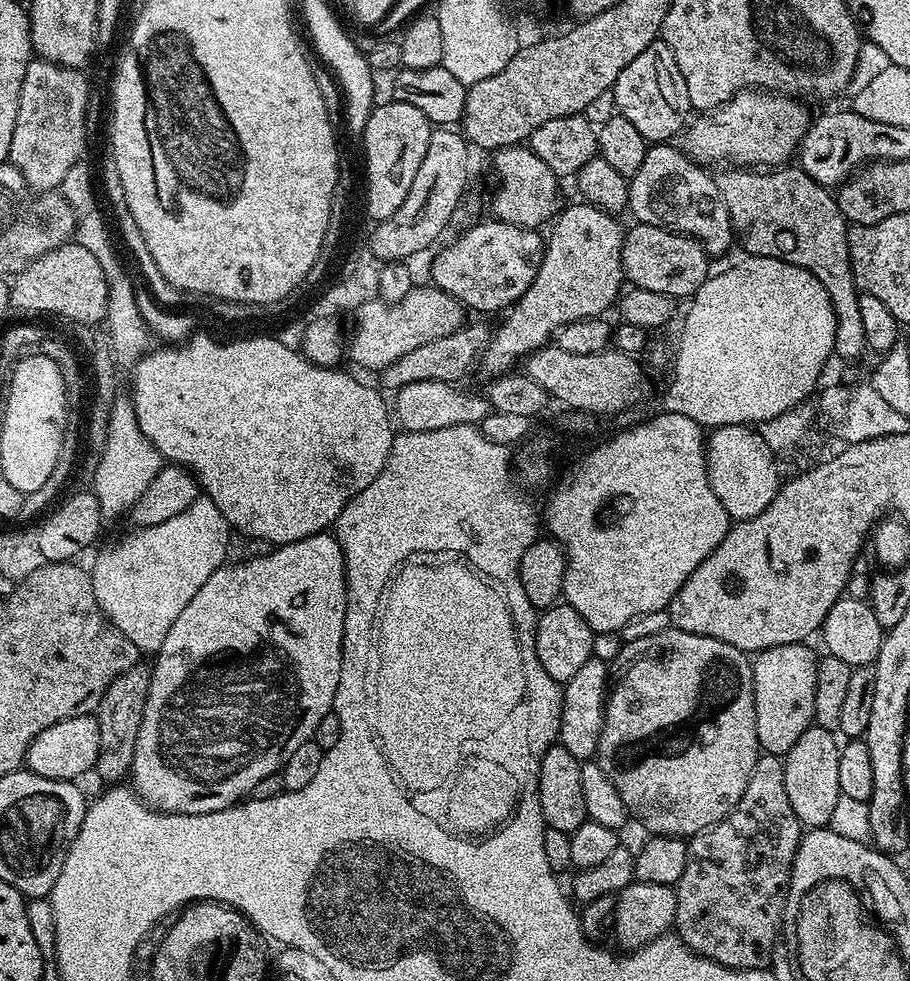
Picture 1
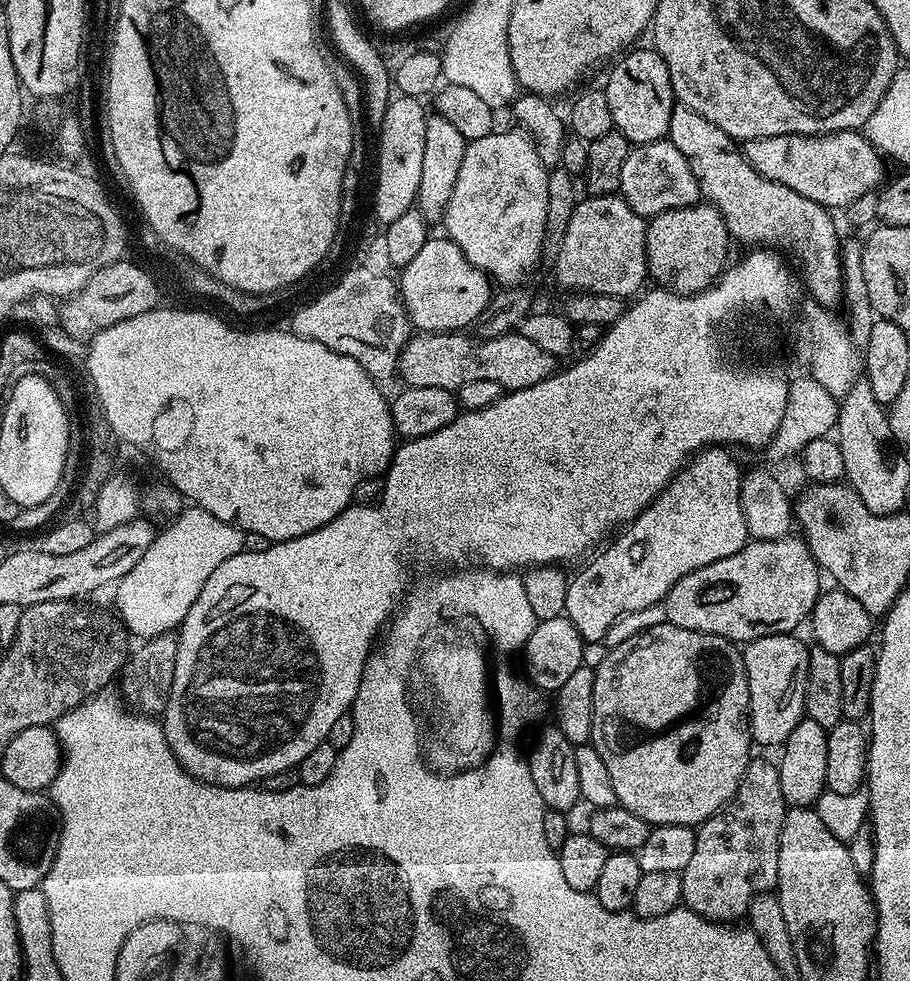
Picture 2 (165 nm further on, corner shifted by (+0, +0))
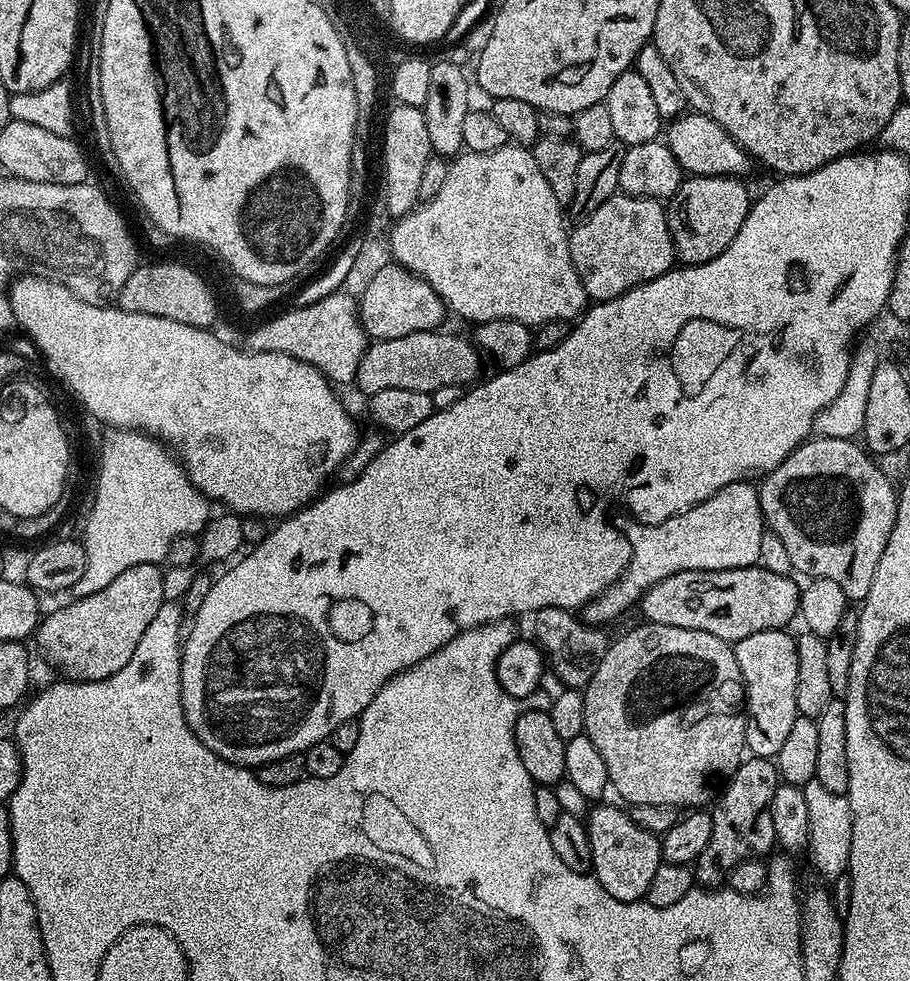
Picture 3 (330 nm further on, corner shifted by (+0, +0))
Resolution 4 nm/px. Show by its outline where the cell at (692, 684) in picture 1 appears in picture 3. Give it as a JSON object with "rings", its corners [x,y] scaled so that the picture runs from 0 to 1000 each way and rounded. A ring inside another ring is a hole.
{"rings":[[[727,634],[720,635],[703,636],[700,640],[692,641],[687,648],[681,648],[678,652],[676,649],[660,668],[657,679],[651,682],[648,695],[640,701],[642,707],[641,749],[646,750],[648,756],[653,756],[657,769],[662,769],[662,777],[666,777],[666,789],[671,806],[674,808],[677,806],[687,815],[685,817],[687,821],[709,820],[710,822],[736,822],[744,826],[769,826],[784,819],[792,800],[815,782],[813,770],[819,770],[820,767],[818,753],[822,739],[818,695],[813,692],[809,662],[797,649],[776,646],[774,640],[751,640],[749,638],[732,638]]]}

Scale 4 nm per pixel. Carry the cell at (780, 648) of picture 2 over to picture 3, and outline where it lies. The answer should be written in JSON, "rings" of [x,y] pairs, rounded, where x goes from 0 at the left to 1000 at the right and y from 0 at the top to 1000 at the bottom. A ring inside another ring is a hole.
{"rings":[[[836,640],[833,646],[812,649],[807,660],[813,692],[818,695],[818,716],[822,731],[818,761],[831,771],[852,773],[855,765],[859,765],[859,755],[868,749],[877,729],[873,712],[873,702],[877,700],[875,648],[866,645],[866,642]]]}

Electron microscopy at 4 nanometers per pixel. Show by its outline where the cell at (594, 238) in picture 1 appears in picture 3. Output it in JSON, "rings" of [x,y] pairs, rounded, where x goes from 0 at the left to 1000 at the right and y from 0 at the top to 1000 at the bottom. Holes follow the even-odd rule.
{"rings":[[[689,198],[673,200],[666,206],[662,206],[657,214],[653,214],[636,225],[632,231],[633,233],[631,231],[627,233],[624,243],[624,254],[647,307],[658,308],[679,304],[695,294],[732,279],[744,268],[731,209],[724,204],[715,204],[712,200]]]}

